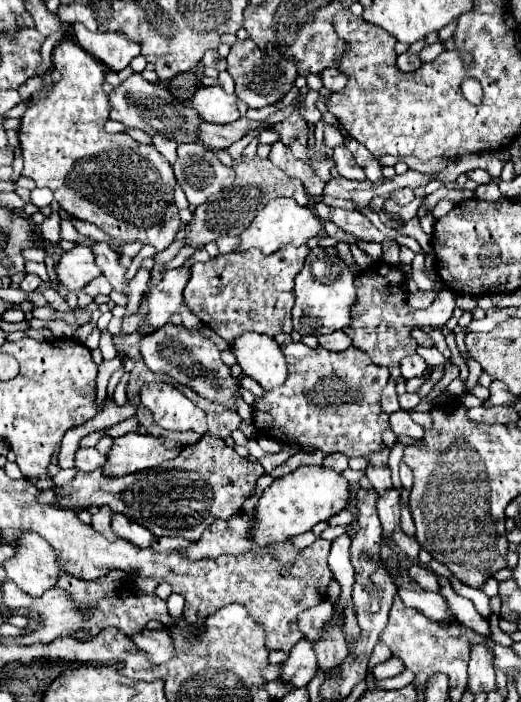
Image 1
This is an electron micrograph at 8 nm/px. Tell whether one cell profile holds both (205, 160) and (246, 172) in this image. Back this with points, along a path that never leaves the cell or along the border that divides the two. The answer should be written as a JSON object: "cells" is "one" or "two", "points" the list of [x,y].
{"cells":"two","points":[[197,206],[204,204],[212,195],[218,194],[223,188],[232,186],[232,183],[236,180],[236,172],[233,167]]}

